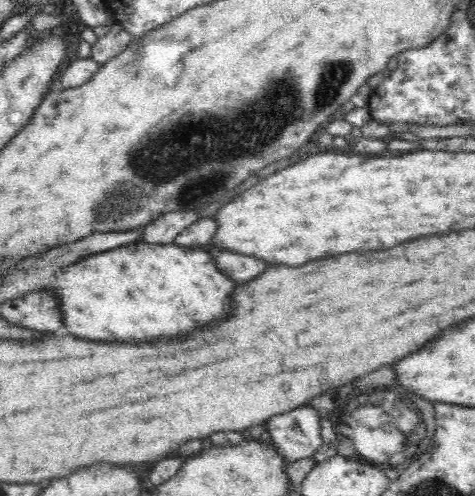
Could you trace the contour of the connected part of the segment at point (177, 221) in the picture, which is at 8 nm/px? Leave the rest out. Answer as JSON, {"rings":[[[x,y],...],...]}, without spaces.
{"rings":[[[199,210],[188,211],[163,214],[149,225],[144,226],[143,234],[141,234],[141,238],[137,238],[137,241],[149,244],[173,243],[176,236],[179,236],[185,228],[200,220]]]}

